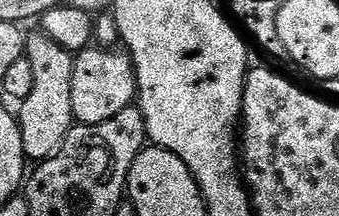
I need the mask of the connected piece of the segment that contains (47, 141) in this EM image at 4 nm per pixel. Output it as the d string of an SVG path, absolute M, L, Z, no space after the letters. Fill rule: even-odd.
M37 30L25 41L25 57L33 67L35 83L31 94L20 101L19 123L23 134L23 150L30 161L40 162L53 155L57 147L67 138L69 129L73 127L73 107L71 106L71 74L73 73L74 53L65 49Z

